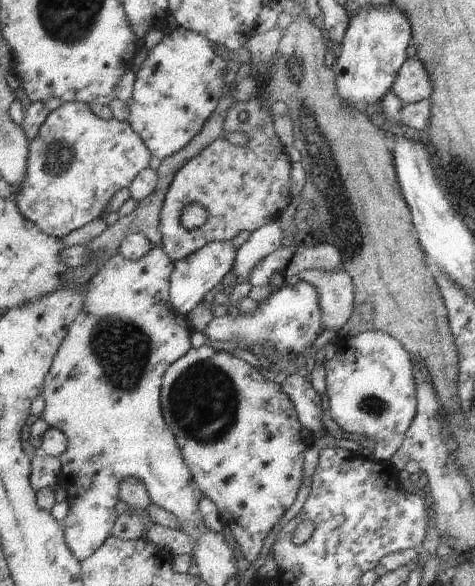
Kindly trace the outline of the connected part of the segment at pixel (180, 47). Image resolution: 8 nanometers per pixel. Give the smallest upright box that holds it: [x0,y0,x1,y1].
[126,27,228,160]

